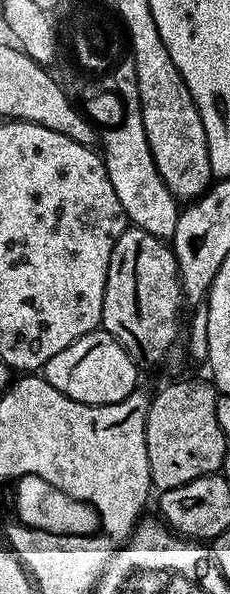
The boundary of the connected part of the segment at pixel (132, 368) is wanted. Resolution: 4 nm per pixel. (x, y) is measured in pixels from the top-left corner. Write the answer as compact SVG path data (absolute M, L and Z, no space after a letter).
M99 327L88 335L80 335L76 343L64 347L64 351L52 355L44 367L44 376L56 391L68 395L68 399L76 399L85 405L107 405L120 403L128 394L135 392L138 381L139 366L120 347L117 339Z

